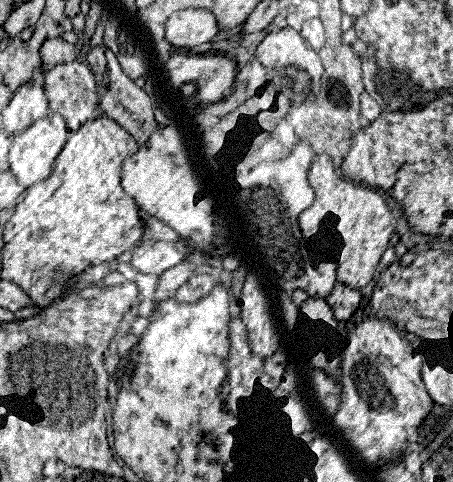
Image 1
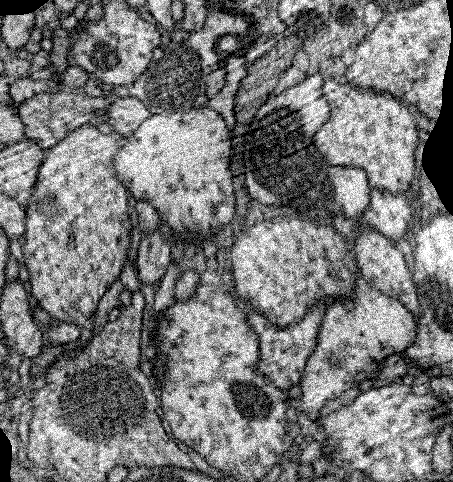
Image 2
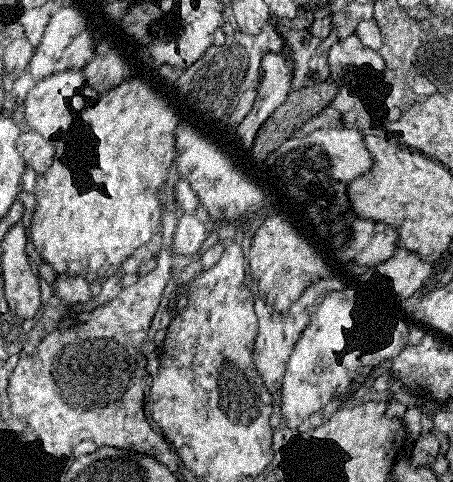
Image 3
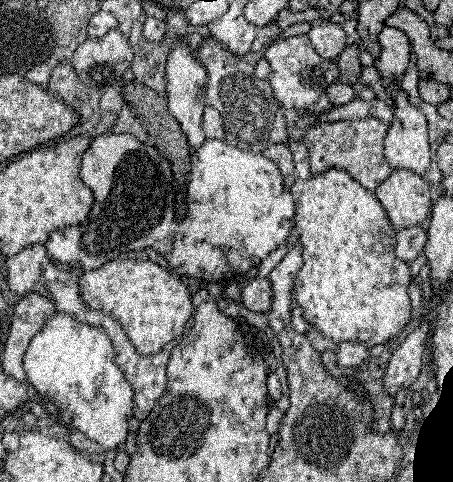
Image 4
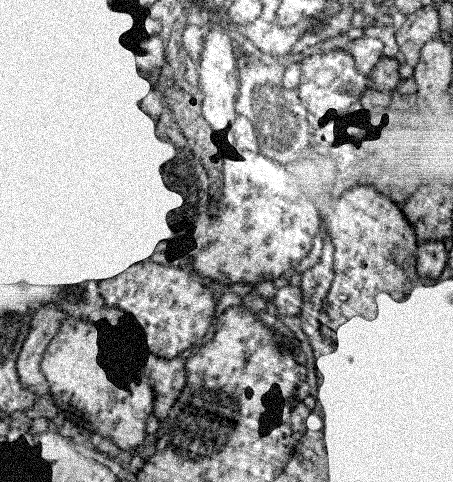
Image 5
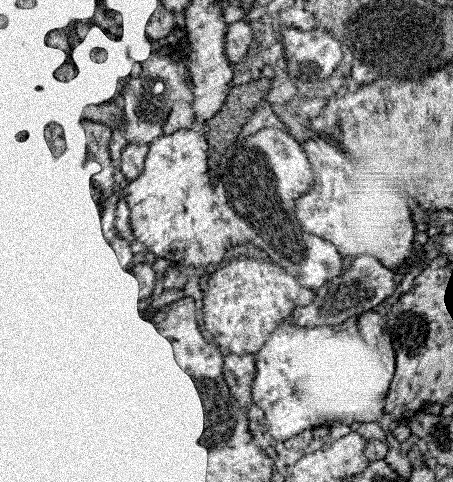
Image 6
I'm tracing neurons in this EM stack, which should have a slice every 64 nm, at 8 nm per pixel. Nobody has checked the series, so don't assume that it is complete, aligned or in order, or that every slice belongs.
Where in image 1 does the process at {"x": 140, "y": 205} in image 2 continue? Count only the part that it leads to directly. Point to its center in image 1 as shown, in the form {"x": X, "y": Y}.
{"x": 156, "y": 230}

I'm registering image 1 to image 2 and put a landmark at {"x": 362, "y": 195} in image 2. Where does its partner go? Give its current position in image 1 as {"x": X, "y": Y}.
{"x": 326, "y": 281}

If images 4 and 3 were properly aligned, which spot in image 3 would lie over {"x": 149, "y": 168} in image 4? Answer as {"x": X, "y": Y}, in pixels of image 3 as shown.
{"x": 287, "y": 159}

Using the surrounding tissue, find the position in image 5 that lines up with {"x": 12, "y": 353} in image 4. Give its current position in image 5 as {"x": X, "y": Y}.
{"x": 29, "y": 356}

